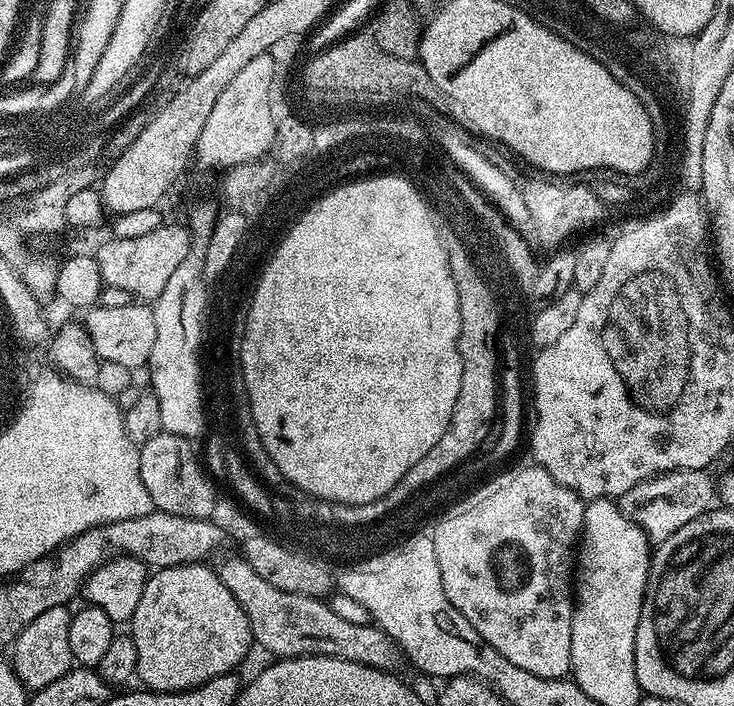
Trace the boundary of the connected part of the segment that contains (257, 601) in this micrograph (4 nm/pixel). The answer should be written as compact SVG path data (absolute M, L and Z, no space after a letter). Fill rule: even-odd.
M243 555L226 557L220 565L215 565L214 571L222 586L234 594L234 602L242 606L246 622L250 622L253 641L261 644L272 658L333 656L391 673L397 671L400 663L405 663L401 648L375 624L358 626L354 622L345 622L321 597L290 594L290 590L270 586L270 582L265 582L255 570L250 570Z

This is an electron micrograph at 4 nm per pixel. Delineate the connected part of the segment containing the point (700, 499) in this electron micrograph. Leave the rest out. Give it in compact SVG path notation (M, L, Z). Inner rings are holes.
M699 468L652 476L618 497L620 509L648 535L653 545L661 544L674 530L682 530L686 522L694 522L694 518L712 511L718 500L718 484L708 475L705 469Z

